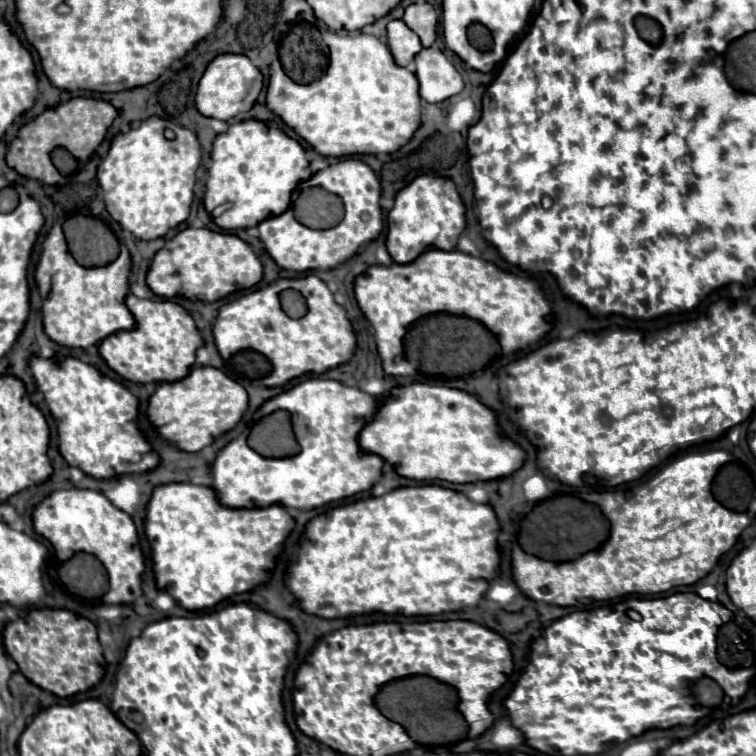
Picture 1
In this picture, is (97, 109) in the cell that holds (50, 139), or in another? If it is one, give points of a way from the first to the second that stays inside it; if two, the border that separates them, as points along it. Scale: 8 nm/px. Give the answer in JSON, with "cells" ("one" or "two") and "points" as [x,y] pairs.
{"cells":"one","points":[[72,119]]}

